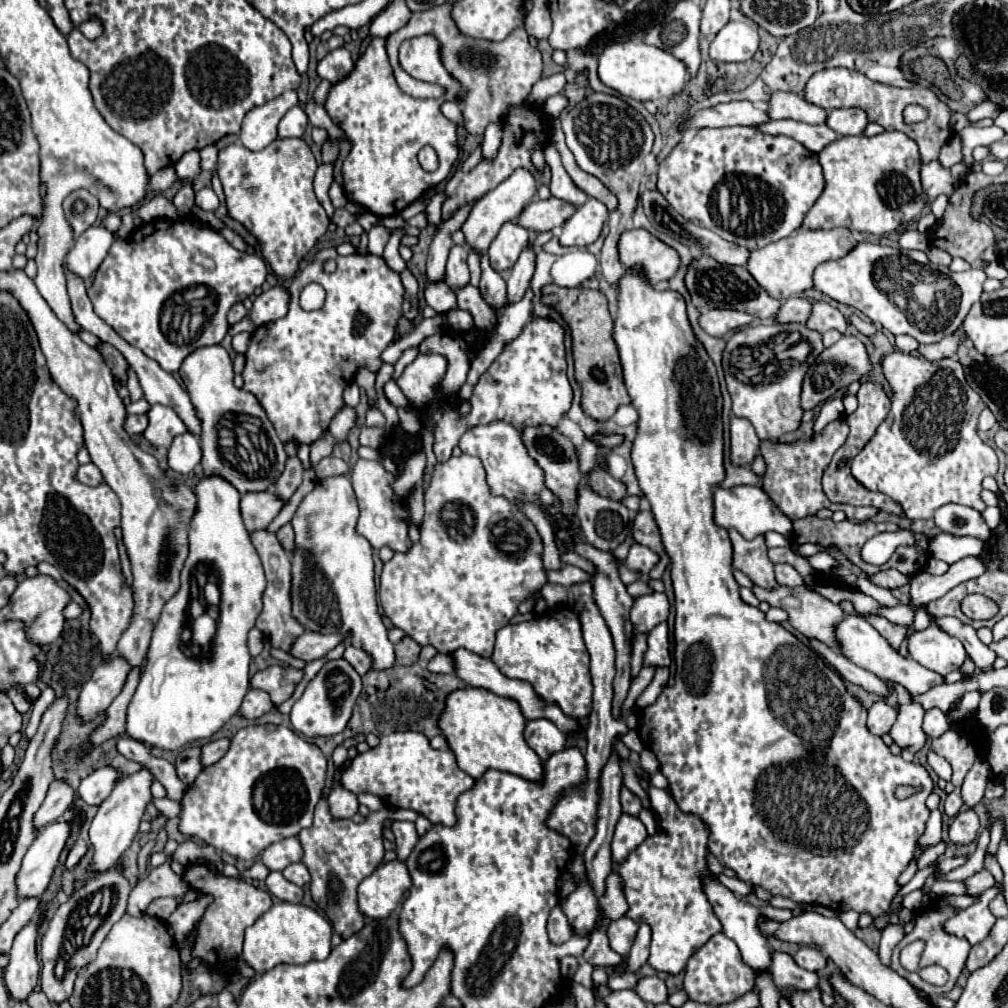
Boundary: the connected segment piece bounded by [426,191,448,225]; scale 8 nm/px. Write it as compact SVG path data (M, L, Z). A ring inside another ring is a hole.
M444 191L432 195L430 205L426 207L426 215L428 215L428 221L430 221L430 223L434 223L434 225L440 223L440 219L442 219L442 205L444 205L446 199L448 199L448 195L446 195Z

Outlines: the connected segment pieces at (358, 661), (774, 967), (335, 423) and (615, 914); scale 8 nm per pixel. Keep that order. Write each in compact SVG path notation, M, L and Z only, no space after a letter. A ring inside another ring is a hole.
M346 647L344 651L344 659L360 673L368 673L372 669L372 657L368 657L368 653L364 653L364 649L356 649L356 647Z
M772 951L770 975L778 987L796 987L800 991L808 991L818 985L818 975L814 971L800 969L800 965L796 965L796 961L782 951Z
M344 407L344 409L340 409L340 413L336 413L336 417L332 417L328 431L334 435L336 441L342 441L342 439L346 439L346 433L348 433L354 425L356 425L354 409Z
M610 873L610 877L608 877L606 895L600 901L600 907L604 909L606 917L610 917L612 921L620 919L626 913L626 909L628 909L624 893L622 893L622 879L616 873Z

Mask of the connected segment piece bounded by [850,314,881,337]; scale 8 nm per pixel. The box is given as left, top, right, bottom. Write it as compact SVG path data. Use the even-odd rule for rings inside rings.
M855 314L850 317L850 323L866 337L872 336L881 330L880 327L878 327L876 324L864 322L864 320Z

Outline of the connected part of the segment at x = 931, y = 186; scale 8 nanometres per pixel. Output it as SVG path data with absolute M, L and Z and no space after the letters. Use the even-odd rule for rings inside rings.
M938 159L930 161L928 165L922 165L920 175L922 175L924 191L930 195L930 201L936 199L940 193L944 193L946 197L950 197L956 191L958 179L954 179L952 173L950 173L950 169L944 169Z

